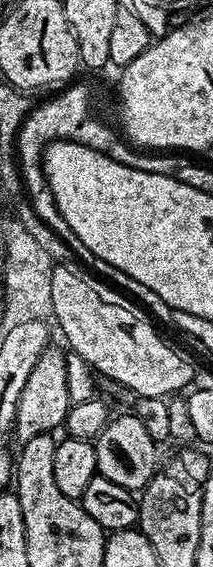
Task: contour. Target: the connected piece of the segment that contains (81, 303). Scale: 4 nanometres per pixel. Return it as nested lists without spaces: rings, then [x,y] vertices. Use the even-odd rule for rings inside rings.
[[[53,265],[52,318],[68,341],[67,349],[82,356],[97,375],[105,374],[110,381],[133,390],[137,399],[167,399],[187,391],[193,385],[191,364],[170,343],[164,342],[163,336],[140,315],[141,307],[131,297],[119,298],[115,289],[109,289],[95,286],[68,266]]]

